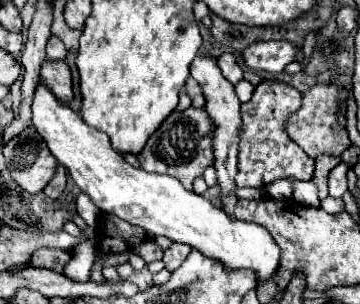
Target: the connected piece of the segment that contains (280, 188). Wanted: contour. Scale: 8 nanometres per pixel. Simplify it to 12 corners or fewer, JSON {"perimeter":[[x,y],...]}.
{"perimeter":[[277,180],[267,186],[271,198],[289,200],[293,184]]}

